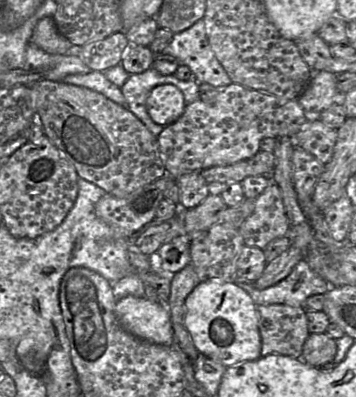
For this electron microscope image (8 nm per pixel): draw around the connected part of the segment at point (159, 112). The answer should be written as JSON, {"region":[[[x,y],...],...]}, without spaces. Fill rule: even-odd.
{"region":[[[173,84],[155,86],[146,101],[149,116],[163,127],[176,122],[184,113],[186,105],[183,93]]]}

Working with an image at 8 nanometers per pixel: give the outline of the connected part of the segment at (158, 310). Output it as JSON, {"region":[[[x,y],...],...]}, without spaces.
{"region":[[[126,296],[115,304],[119,324],[129,333],[154,344],[171,346],[172,323],[169,313],[147,298]]]}

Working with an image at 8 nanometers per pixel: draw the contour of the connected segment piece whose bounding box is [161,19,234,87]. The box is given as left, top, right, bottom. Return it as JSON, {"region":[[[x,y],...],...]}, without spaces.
{"region":[[[203,19],[188,29],[175,33],[161,53],[173,56],[179,65],[188,66],[198,83],[214,87],[234,84],[209,45]]]}

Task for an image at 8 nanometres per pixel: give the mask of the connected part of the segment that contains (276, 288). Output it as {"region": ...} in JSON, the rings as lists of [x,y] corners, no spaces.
{"region":[[[301,259],[291,273],[277,284],[257,289],[253,283],[236,283],[244,289],[256,305],[286,304],[292,307],[306,307],[305,300],[314,294],[326,294],[336,288],[327,283],[309,264]]]}

